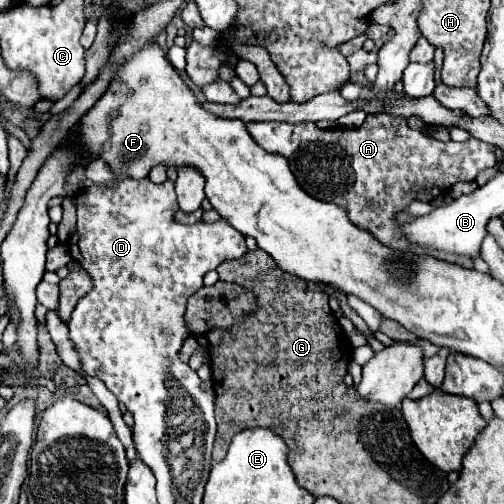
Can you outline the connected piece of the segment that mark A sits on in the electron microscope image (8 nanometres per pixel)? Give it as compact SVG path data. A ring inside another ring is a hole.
M373 113L367 115L365 123L357 129L349 127L335 127L335 129L319 129L315 123L247 123L249 135L259 143L265 151L279 153L287 157L289 167L305 193L319 201L329 201L343 207L349 219L365 229L371 231L383 245L391 245L395 249L405 249L407 243L399 233L399 223L395 215L401 213L401 207L409 201L431 201L445 193L457 181L475 181L477 173L493 167L497 163L493 155L493 147L489 143L467 139L463 143L455 141L439 141L435 137L425 135L423 131L411 129L405 117L393 117L389 113Z

